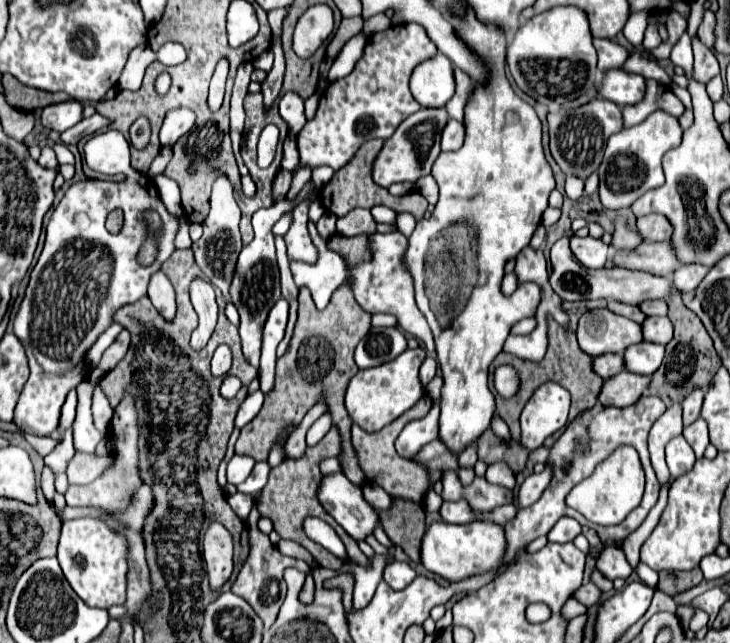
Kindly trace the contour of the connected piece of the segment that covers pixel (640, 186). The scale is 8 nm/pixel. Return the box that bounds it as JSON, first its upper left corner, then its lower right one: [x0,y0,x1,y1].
[599,111,683,209]

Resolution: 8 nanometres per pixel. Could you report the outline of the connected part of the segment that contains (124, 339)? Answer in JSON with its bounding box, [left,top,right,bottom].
[97,329,131,373]

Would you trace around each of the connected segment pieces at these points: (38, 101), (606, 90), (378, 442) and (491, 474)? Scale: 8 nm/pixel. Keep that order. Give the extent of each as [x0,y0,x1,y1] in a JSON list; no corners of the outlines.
[[3,73,69,111],[597,69,645,107],[353,395,433,503],[485,461,515,489]]

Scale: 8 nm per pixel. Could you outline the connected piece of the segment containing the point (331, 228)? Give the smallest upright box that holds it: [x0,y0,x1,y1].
[317,211,337,239]

